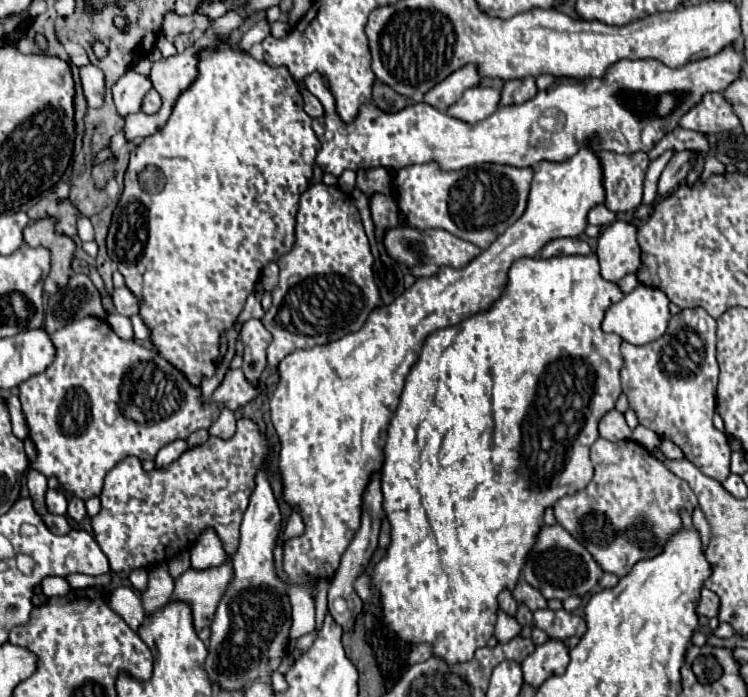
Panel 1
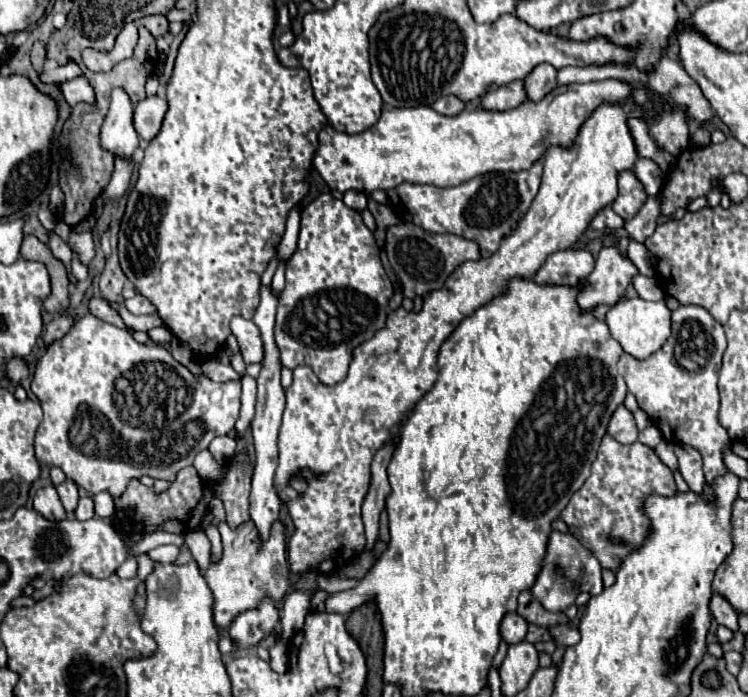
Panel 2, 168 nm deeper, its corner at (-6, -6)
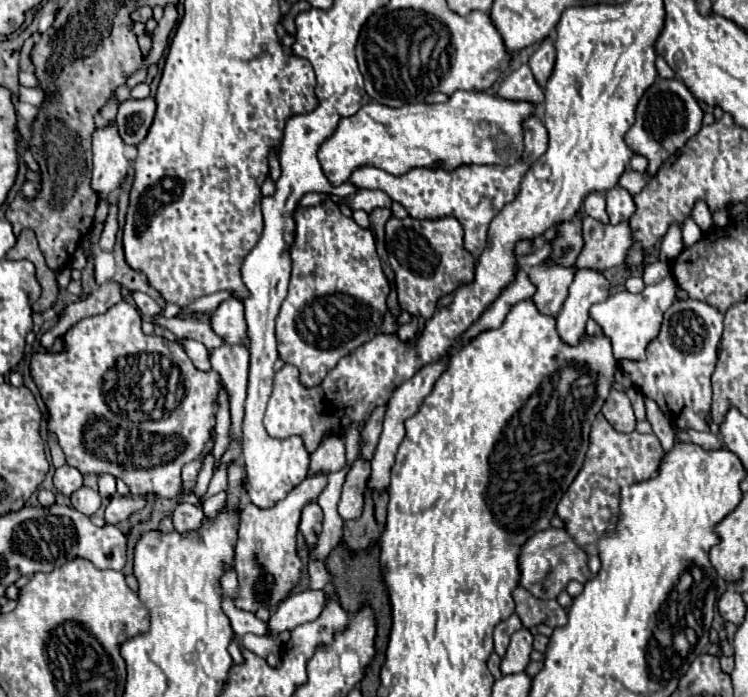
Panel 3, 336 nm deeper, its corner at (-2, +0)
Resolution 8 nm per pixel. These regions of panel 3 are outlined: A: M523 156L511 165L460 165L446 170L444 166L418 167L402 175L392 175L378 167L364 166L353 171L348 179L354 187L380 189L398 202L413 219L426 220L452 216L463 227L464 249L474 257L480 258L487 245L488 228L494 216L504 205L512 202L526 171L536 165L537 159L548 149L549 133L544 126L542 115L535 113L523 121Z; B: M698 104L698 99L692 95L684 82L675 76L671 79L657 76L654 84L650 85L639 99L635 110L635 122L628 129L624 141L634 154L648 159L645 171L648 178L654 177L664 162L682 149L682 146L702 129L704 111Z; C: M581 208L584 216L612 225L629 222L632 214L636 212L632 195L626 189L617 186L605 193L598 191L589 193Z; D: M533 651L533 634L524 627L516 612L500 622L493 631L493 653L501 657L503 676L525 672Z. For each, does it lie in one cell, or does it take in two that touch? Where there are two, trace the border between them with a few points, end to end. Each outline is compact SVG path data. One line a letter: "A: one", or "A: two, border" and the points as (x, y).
A: one
B: one
C: two, border (605, 193), (605, 209), (609, 223)
D: two, border (522, 625), (509, 638), (507, 649), (502, 658)

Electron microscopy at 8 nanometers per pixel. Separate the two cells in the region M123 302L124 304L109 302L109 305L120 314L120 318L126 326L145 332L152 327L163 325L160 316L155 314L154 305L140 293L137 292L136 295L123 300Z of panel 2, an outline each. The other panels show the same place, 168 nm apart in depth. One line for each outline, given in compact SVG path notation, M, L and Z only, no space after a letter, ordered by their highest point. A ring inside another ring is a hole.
M138 292L133 297L130 297L130 299L123 300L123 302L128 311L136 316L150 315L156 312L154 305Z
M109 302L109 305L120 314L120 318L124 321L125 325L134 328L134 330L145 332L152 327L163 325L163 321L158 314L136 316L128 311L125 304Z

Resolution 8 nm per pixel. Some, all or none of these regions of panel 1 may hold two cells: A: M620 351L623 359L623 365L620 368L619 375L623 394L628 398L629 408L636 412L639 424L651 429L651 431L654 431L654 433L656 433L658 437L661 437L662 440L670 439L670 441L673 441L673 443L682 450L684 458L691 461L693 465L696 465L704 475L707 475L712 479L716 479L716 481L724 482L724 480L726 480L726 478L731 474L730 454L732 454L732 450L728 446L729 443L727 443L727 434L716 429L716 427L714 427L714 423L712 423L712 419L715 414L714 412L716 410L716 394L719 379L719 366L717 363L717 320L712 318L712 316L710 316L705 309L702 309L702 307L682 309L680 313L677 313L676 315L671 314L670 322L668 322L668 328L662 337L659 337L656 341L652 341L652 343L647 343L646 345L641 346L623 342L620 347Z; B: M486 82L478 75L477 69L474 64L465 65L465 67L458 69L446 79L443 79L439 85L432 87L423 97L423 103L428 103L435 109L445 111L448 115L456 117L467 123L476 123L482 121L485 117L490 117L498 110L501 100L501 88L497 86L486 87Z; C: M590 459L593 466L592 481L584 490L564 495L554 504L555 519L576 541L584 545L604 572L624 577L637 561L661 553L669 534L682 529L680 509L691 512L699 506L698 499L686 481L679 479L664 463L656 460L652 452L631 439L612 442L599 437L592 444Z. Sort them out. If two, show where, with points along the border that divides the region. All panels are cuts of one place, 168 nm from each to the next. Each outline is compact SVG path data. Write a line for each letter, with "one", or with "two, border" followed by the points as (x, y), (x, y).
A: one
B: two, border (483, 82), (468, 88), (446, 111)
C: one

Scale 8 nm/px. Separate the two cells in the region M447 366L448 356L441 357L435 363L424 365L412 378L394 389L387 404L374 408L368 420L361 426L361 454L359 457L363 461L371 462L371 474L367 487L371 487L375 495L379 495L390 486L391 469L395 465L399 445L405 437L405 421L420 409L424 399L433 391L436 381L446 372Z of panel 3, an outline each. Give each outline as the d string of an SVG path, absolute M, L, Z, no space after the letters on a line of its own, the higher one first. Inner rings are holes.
M448 356L441 357L441 359L438 359L435 363L428 363L428 365L424 365L424 367L420 368L412 378L401 383L392 392L387 403L383 429L380 434L378 446L376 446L375 449L374 458L371 462L371 474L367 484L367 487L373 489L375 495L379 495L379 493L387 490L387 487L390 486L391 469L395 465L399 445L405 437L405 421L410 419L410 417L416 414L418 409L420 409L424 399L433 391L436 381L446 372L447 366Z
M387 404L377 406L370 413L368 420L361 426L360 442L361 442L361 454L359 457L363 461L372 462L374 458L376 446L380 438L381 431L383 429L383 422L385 413L387 411Z

